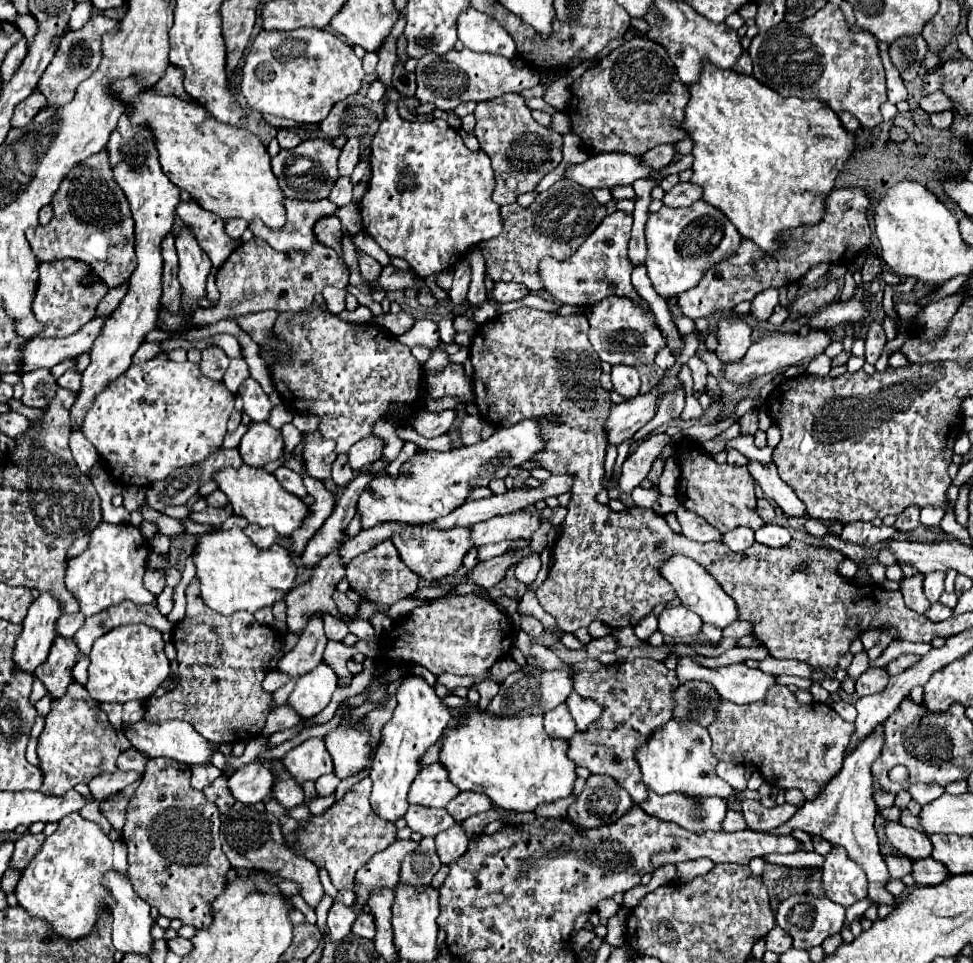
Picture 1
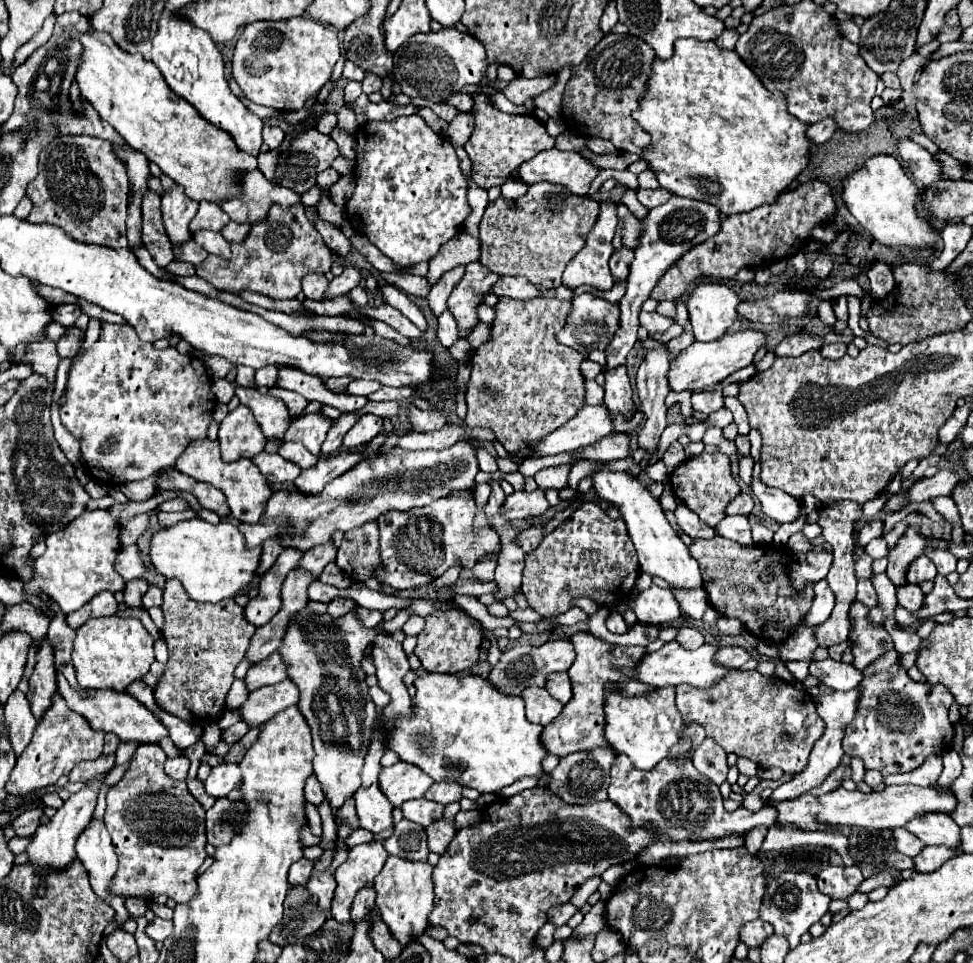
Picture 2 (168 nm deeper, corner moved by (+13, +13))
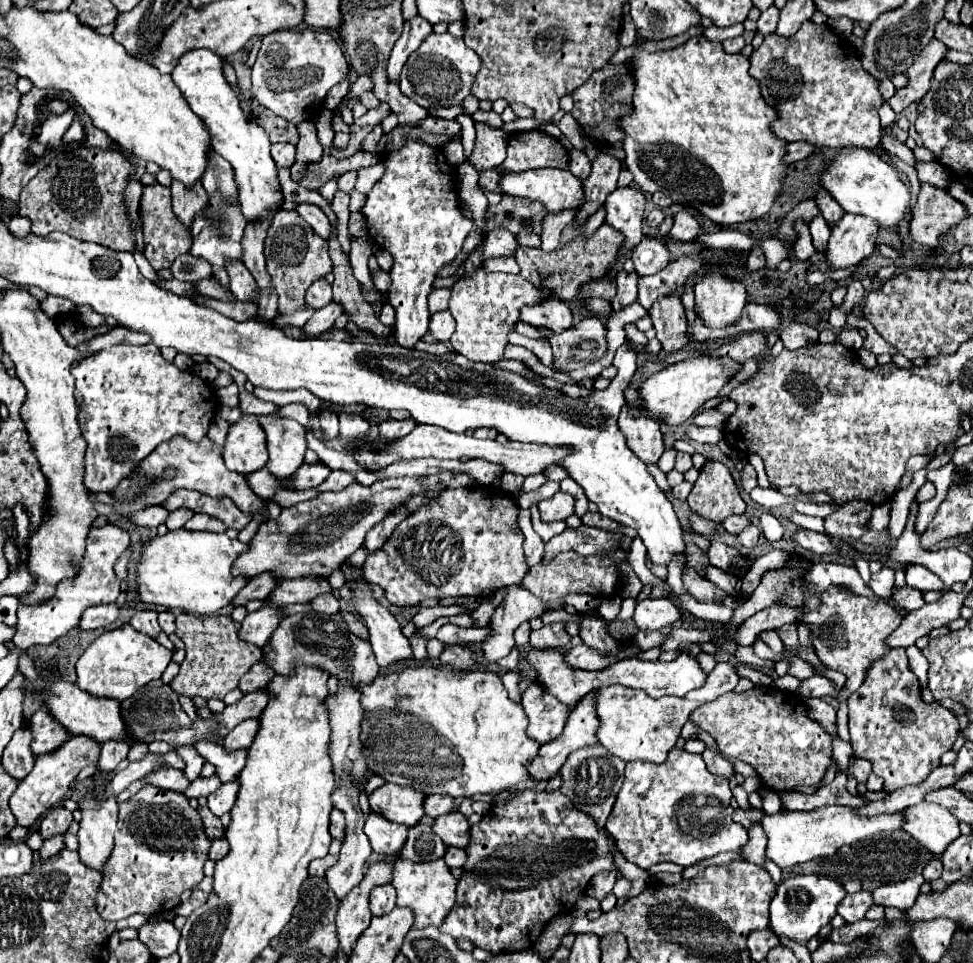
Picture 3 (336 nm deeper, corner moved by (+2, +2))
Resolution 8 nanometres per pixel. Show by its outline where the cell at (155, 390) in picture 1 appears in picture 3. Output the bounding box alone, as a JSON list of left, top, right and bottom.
[71,344,217,492]

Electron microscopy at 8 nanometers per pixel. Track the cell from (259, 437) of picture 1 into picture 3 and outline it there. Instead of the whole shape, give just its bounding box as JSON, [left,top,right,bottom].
[223,414,267,474]

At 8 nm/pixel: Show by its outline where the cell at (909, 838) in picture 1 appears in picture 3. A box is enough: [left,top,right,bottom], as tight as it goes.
[923,860,941,882]

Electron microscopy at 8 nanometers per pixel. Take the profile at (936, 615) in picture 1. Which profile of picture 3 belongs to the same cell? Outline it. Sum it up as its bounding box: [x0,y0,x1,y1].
[893,586,925,612]

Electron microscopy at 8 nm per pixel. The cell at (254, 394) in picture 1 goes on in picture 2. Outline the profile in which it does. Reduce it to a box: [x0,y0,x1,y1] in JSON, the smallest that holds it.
[236,385,290,439]

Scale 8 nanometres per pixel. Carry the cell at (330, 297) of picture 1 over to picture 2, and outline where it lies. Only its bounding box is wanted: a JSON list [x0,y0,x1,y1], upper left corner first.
[302,275,328,301]

